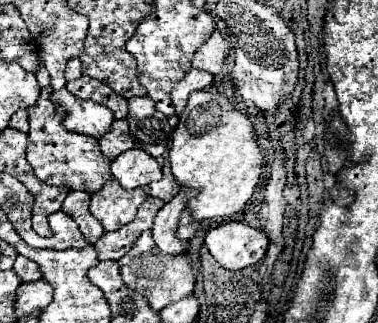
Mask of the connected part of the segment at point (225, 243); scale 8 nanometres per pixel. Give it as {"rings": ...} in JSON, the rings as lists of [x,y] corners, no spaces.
{"rings":[[[226,223],[210,229],[204,239],[216,263],[228,271],[240,271],[264,259],[268,237],[264,231],[244,223]]]}

